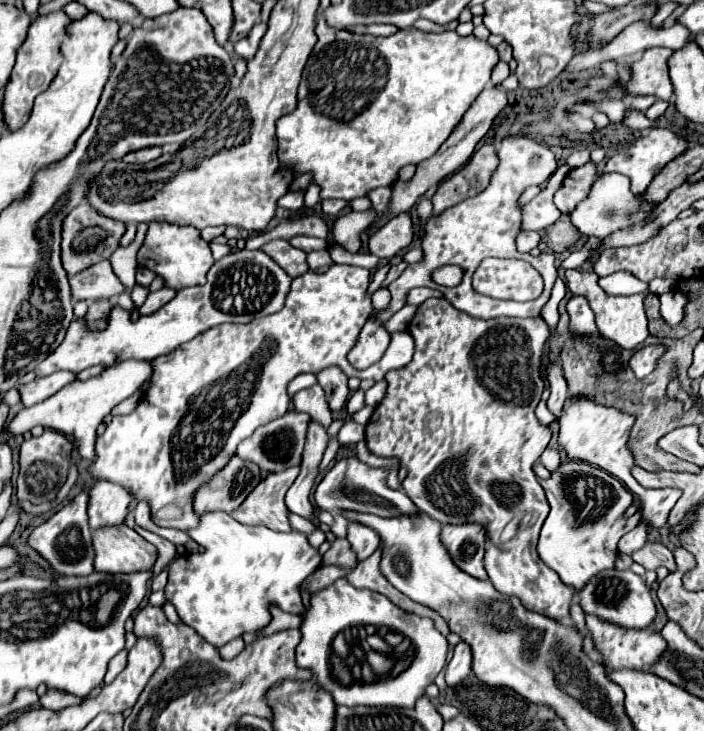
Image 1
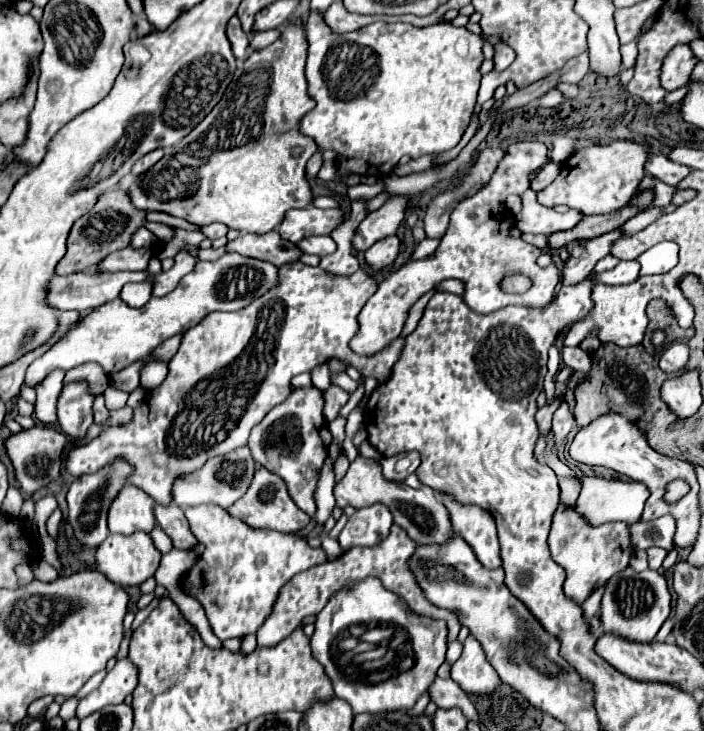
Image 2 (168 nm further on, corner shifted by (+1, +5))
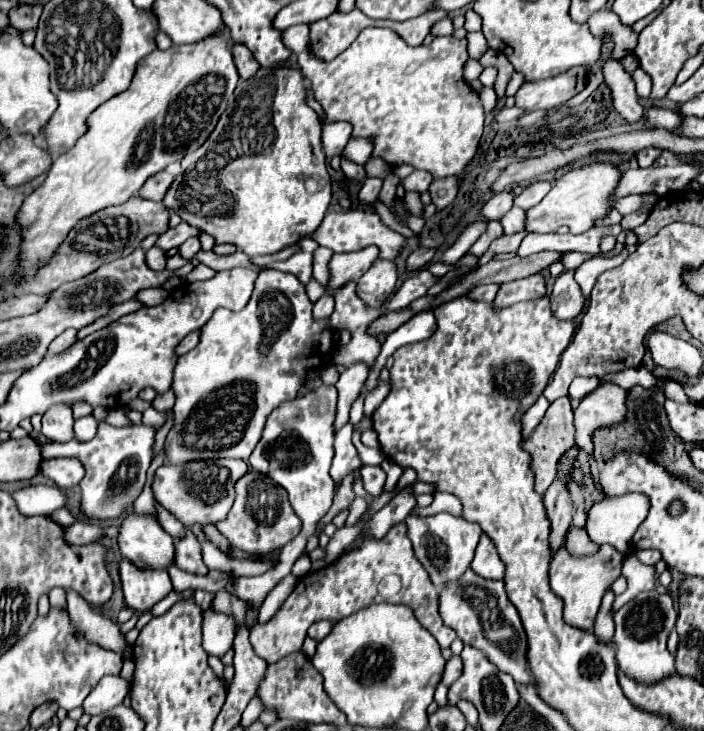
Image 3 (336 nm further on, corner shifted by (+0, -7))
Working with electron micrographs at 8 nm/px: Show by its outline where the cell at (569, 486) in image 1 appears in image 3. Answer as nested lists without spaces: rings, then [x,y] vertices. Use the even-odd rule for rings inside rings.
[[[608,544],[600,548],[598,554],[594,556],[584,556],[584,558],[574,558],[566,552],[566,548],[560,548],[550,562],[550,588],[556,596],[562,598],[564,602],[564,622],[580,628],[580,630],[592,630],[596,614],[600,610],[602,596],[606,588],[620,576],[622,570],[622,554],[618,554],[614,548]]]

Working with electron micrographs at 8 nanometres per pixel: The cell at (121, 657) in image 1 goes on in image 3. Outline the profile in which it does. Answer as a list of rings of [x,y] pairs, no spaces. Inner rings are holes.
[[[106,676],[98,682],[98,686],[84,700],[86,714],[102,714],[114,706],[120,706],[130,690],[130,682],[120,676]]]

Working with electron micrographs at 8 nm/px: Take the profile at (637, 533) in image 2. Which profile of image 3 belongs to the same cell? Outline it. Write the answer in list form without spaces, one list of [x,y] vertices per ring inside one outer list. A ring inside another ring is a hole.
[[[636,550],[634,556],[644,564],[656,564],[660,560],[660,552],[658,550]]]

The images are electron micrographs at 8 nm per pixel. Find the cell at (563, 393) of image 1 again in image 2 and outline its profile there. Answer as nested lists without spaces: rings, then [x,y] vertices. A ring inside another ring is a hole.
[[[561,396],[561,404],[557,406],[557,412],[553,414],[553,432],[555,432],[555,442],[557,444],[563,444],[565,436],[569,434],[573,424],[575,424],[575,418],[573,418],[569,406],[565,404],[565,398]]]

